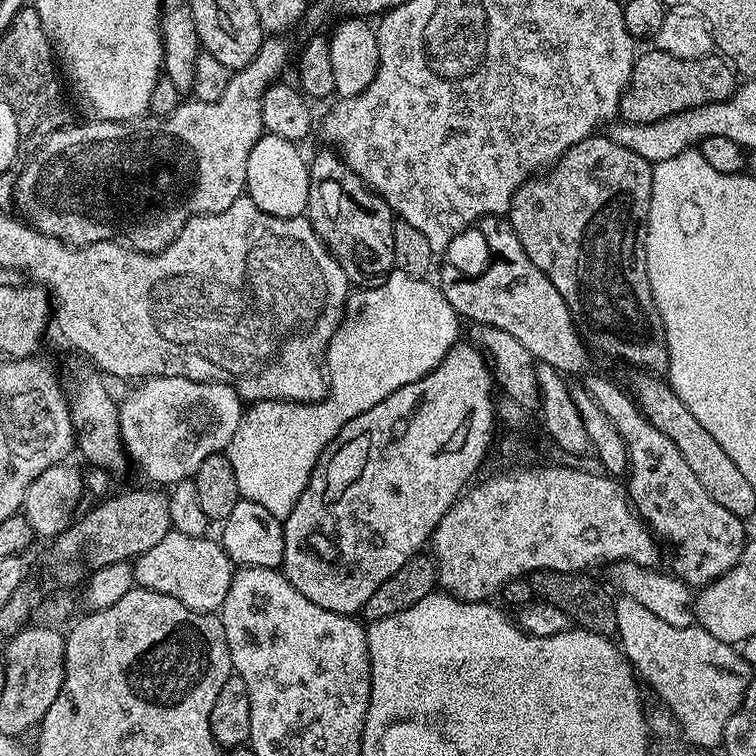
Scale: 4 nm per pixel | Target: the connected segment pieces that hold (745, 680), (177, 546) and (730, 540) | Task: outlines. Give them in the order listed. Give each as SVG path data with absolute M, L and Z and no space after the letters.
M621 595L616 600L616 631L619 647L624 653L624 659L633 665L641 681L646 680L656 691L663 707L670 713L673 721L684 731L683 739L697 748L716 750L724 743L723 732L731 716L740 708L748 684L754 679L753 665L745 662L743 656L733 645L714 638L705 628L693 626L679 628L670 626L670 622L662 622L658 614L650 614L642 602Z
M175 530L168 532L158 546L146 550L146 554L137 556L132 564L132 579L139 587L149 588L158 594L170 594L170 598L178 598L182 606L190 606L195 612L219 613L222 602L226 602L226 590L230 590L230 582L234 565L224 552L223 544L215 539L208 540L207 535L187 536Z
M592 376L586 381L588 393L598 402L598 406L610 418L614 430L622 434L628 451L626 491L636 513L649 529L665 545L672 547L671 575L699 590L705 584L713 584L739 562L744 552L746 535L745 521L730 514L726 506L718 506L694 470L686 463L686 458L678 451L678 446L658 430L640 412L640 407L627 391L602 376Z

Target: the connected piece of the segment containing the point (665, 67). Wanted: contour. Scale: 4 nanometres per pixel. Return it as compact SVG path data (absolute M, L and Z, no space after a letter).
M649 50L645 56L643 53L636 57L632 67L632 82L624 89L620 99L619 115L629 124L658 122L703 104L722 102L730 98L737 87L737 73L723 55L674 58L674 54Z

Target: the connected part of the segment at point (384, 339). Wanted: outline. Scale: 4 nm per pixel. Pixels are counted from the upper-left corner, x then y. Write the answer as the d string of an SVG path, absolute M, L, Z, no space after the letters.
M393 270L375 286L365 287L357 294L349 295L346 315L340 321L340 329L332 336L328 344L326 357L326 379L329 383L323 400L314 404L295 404L292 400L258 400L249 403L244 410L244 417L230 438L226 455L230 466L234 466L234 478L238 481L241 497L250 502L258 502L270 510L280 521L285 520L294 510L302 490L312 477L321 454L330 447L332 439L358 414L366 414L370 406L378 406L394 390L418 382L430 374L446 358L446 354L462 336L462 320L457 316L445 298L443 291L431 284L431 279L411 276L399 270Z

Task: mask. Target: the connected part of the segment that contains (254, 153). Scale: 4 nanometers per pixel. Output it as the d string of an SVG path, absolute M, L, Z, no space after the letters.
M263 135L258 142L254 142L254 150L250 150L250 159L246 161L246 182L244 183L246 195L266 214L274 214L278 218L294 218L303 216L308 210L308 195L310 182L308 181L309 161L296 146L278 146L275 136Z

